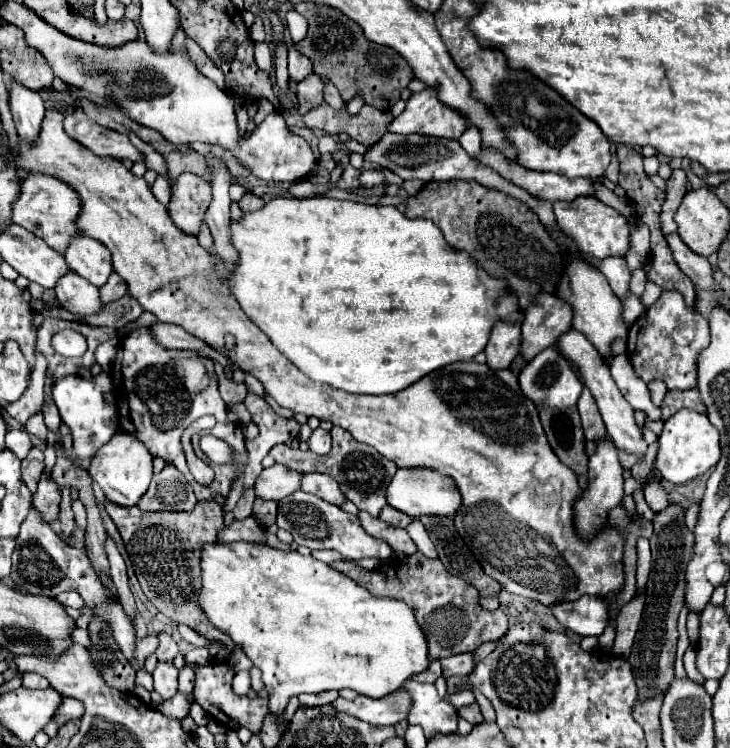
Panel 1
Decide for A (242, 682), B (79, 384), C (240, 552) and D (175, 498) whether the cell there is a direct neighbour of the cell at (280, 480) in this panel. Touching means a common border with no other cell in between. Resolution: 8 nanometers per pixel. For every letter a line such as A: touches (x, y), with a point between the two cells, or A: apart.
A: apart
B: apart
C: apart
D: apart

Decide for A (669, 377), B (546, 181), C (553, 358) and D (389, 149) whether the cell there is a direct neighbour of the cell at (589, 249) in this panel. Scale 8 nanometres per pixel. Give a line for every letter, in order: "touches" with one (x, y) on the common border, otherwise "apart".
A: apart
B: touches (574, 199)
C: apart
D: touches (556, 219)

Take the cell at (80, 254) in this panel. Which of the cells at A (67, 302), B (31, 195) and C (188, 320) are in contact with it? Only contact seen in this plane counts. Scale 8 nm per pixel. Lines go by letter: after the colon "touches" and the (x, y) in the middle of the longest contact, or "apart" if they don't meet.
A: touches (84, 278)
B: touches (69, 241)
C: touches (103, 245)

